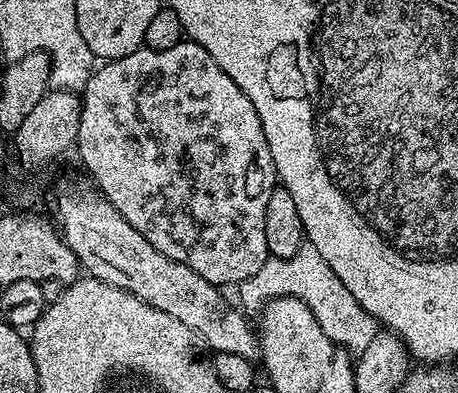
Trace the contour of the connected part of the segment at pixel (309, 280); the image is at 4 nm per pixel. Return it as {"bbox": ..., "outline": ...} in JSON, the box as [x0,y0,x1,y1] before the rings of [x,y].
{"bbox":[239,243,379,355],"outline":[[[308,243],[302,245],[299,251],[295,251],[291,259],[271,256],[267,258],[263,267],[259,267],[255,275],[251,275],[251,279],[241,282],[239,292],[240,308],[249,315],[260,314],[275,297],[299,299],[309,308],[311,315],[323,329],[323,335],[327,335],[327,339],[348,349],[353,355],[367,351],[371,339],[375,339],[379,332],[377,320],[367,311],[363,311],[363,307],[359,307],[355,295],[351,295],[351,291],[347,291],[347,287],[339,283],[339,275],[335,275],[335,271],[327,267],[327,259],[323,259],[323,255],[319,255],[319,251],[315,251],[315,247]]]}

